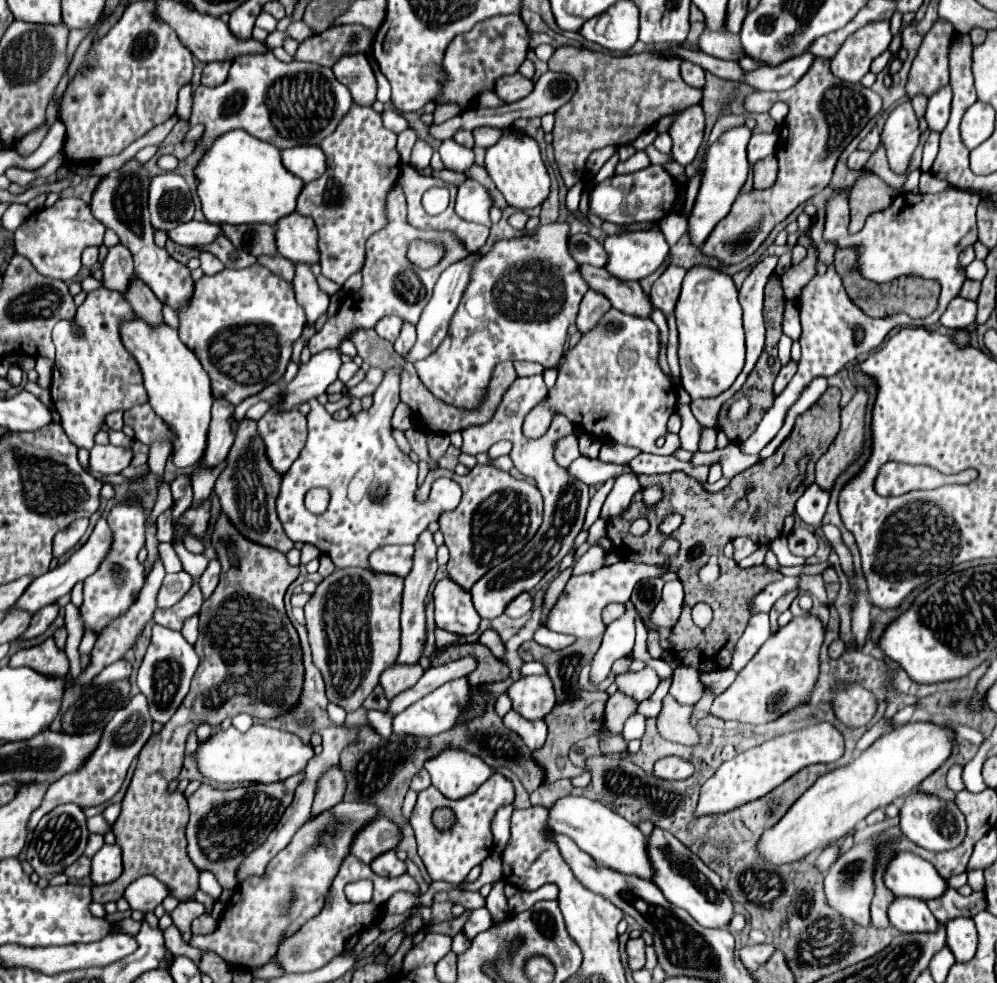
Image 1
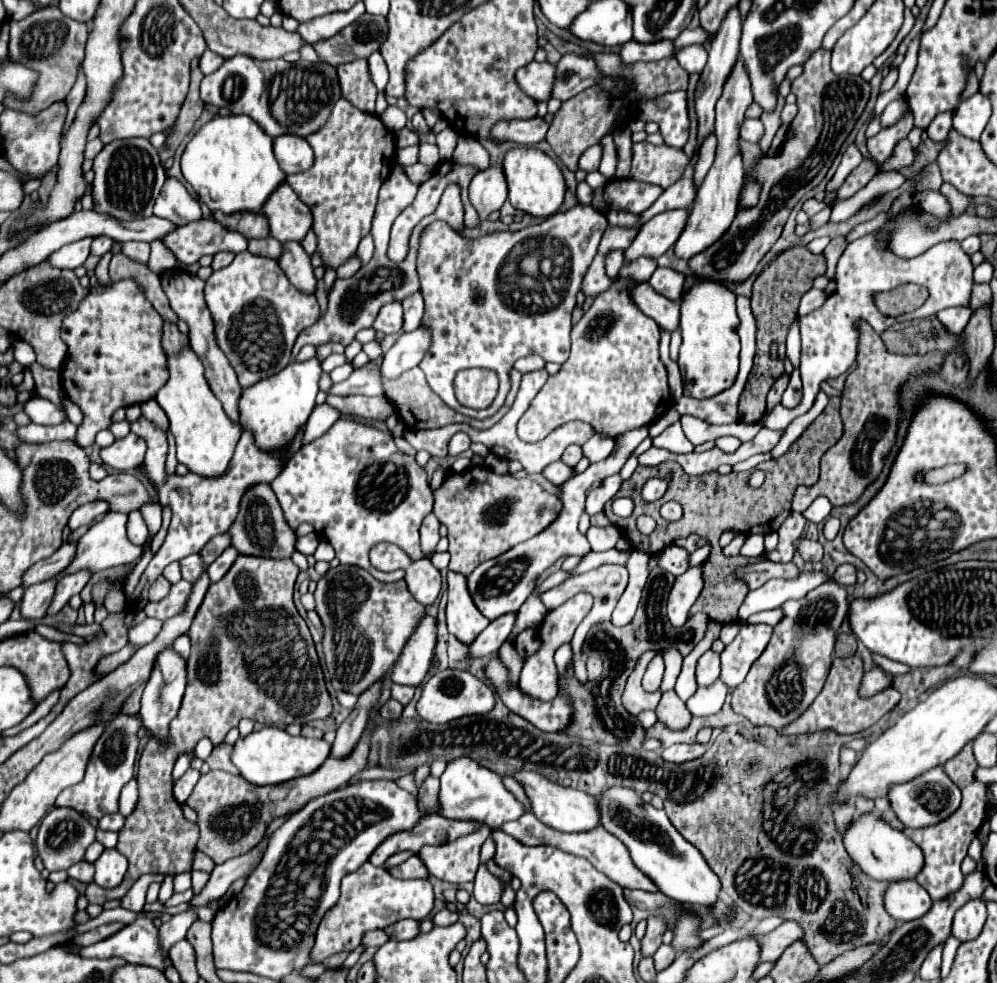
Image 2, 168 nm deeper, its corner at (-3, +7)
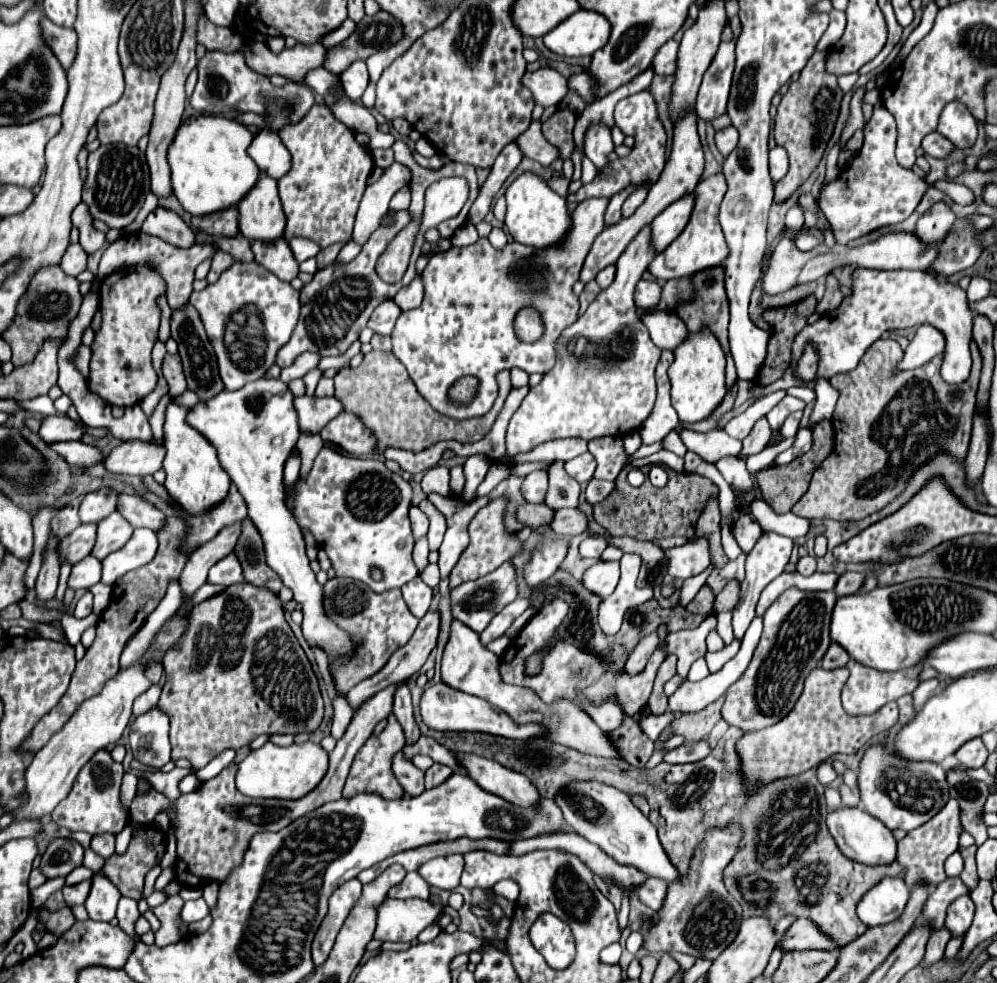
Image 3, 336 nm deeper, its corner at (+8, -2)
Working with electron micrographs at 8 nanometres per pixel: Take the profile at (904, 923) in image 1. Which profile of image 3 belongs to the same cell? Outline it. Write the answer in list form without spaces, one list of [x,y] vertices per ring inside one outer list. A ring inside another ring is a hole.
[[[883,878],[879,886],[871,888],[857,906],[857,914],[867,926],[881,926],[895,922],[903,914],[909,902],[911,890],[907,890],[901,878]]]

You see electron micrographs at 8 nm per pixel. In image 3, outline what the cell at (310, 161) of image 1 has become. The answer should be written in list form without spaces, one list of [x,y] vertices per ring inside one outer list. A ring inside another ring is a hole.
[[[261,130],[249,148],[249,156],[255,160],[259,170],[271,178],[279,178],[285,170],[291,170],[291,154],[281,144],[281,138],[275,132]]]

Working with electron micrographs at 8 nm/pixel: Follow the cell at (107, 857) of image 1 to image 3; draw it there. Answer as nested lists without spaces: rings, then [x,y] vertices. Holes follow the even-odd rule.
[[[101,872],[93,874],[91,892],[85,900],[89,918],[97,920],[97,922],[111,922],[115,918],[119,898],[121,898],[121,894],[119,894],[117,886],[105,874],[101,874]]]

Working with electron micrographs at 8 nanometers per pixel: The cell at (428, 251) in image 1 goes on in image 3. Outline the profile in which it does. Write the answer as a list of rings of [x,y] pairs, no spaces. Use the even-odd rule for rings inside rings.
[[[589,198],[581,202],[571,212],[571,228],[565,234],[559,246],[549,246],[547,250],[535,250],[533,246],[523,246],[519,242],[509,242],[503,250],[491,246],[487,238],[479,238],[471,246],[455,248],[451,246],[445,252],[435,252],[435,256],[425,266],[423,286],[425,296],[419,308],[403,312],[393,328],[393,354],[403,362],[411,380],[415,382],[419,394],[439,412],[455,420],[467,420],[481,414],[487,414],[497,398],[495,374],[501,370],[521,368],[529,374],[541,372],[545,374],[555,366],[555,342],[559,334],[577,320],[579,302],[573,294],[573,284],[579,280],[581,266],[585,256],[591,250],[593,240],[605,228],[603,212],[607,208],[607,198]],[[523,308],[533,308],[541,316],[543,336],[537,342],[523,342],[515,334],[515,316]],[[461,376],[477,376],[483,380],[483,396],[477,396],[469,406],[455,406],[447,402],[447,388]]]

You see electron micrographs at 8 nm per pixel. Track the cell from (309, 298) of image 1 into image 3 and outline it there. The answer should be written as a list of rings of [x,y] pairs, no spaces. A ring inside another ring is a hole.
[[[285,238],[277,242],[251,242],[255,260],[273,272],[279,280],[291,282],[299,274],[299,262],[293,258],[293,252]]]

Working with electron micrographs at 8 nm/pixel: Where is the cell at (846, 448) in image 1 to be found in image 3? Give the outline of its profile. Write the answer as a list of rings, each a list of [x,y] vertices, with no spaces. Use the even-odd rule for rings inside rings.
[[[881,338],[867,348],[855,370],[829,380],[839,392],[831,418],[835,446],[815,470],[809,490],[793,506],[793,514],[803,518],[861,520],[889,504],[903,490],[909,472],[937,450],[947,448],[957,458],[965,458],[981,374],[981,354],[975,340],[971,340],[971,376],[959,386],[947,386],[939,376],[943,356],[915,370],[897,370],[895,366],[901,358],[899,344],[891,338]]]

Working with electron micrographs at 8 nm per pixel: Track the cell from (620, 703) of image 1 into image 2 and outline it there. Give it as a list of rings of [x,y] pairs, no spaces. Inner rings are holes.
[[[656,649],[642,653],[642,657],[638,659],[632,675],[628,677],[628,683],[626,683],[626,689],[624,689],[624,695],[622,695],[622,703],[624,703],[626,711],[630,711],[630,713],[634,713],[634,715],[638,715],[638,713],[642,713],[642,711],[646,711],[646,709],[656,709],[656,705],[658,705],[658,701],[660,701],[660,695],[662,695],[660,691],[656,691],[656,693],[646,693],[646,691],[642,689],[642,685],[640,685],[642,675],[644,675],[648,663],[656,657],[656,653],[658,653]]]

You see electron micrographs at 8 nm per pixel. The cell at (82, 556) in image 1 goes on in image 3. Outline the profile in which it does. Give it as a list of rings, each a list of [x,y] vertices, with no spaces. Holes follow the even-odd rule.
[[[113,512],[111,516],[97,524],[97,538],[91,556],[103,560],[107,554],[119,550],[131,538],[131,534],[133,534],[131,524],[125,522],[125,518],[119,512]]]

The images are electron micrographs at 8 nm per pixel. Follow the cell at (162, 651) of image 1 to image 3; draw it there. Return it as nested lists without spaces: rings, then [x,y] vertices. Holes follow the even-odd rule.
[[[153,706],[137,716],[129,728],[129,742],[135,760],[153,768],[163,768],[171,760],[167,714],[163,714],[159,706]]]

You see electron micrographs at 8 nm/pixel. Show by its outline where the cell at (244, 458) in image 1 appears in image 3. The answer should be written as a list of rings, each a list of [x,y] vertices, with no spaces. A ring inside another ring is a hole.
[[[245,518],[241,526],[243,526],[243,532],[239,536],[239,542],[235,544],[233,554],[241,562],[245,580],[275,592],[275,570],[267,566],[267,556],[263,550],[263,540],[259,530],[255,530],[251,518]]]

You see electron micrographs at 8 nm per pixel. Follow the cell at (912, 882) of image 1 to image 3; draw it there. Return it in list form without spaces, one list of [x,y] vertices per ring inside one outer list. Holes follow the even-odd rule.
[[[839,808],[827,816],[827,828],[841,854],[863,866],[891,866],[897,860],[897,842],[889,828],[859,808]]]

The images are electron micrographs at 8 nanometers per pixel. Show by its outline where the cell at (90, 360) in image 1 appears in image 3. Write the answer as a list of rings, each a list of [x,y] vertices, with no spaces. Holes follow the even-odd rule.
[[[147,264],[129,266],[101,282],[99,306],[103,320],[91,344],[93,356],[87,386],[91,386],[91,392],[101,396],[111,406],[135,406],[157,386],[151,350],[157,340],[161,316],[155,298],[161,294],[165,294],[165,284],[161,276],[155,274],[155,270]]]

